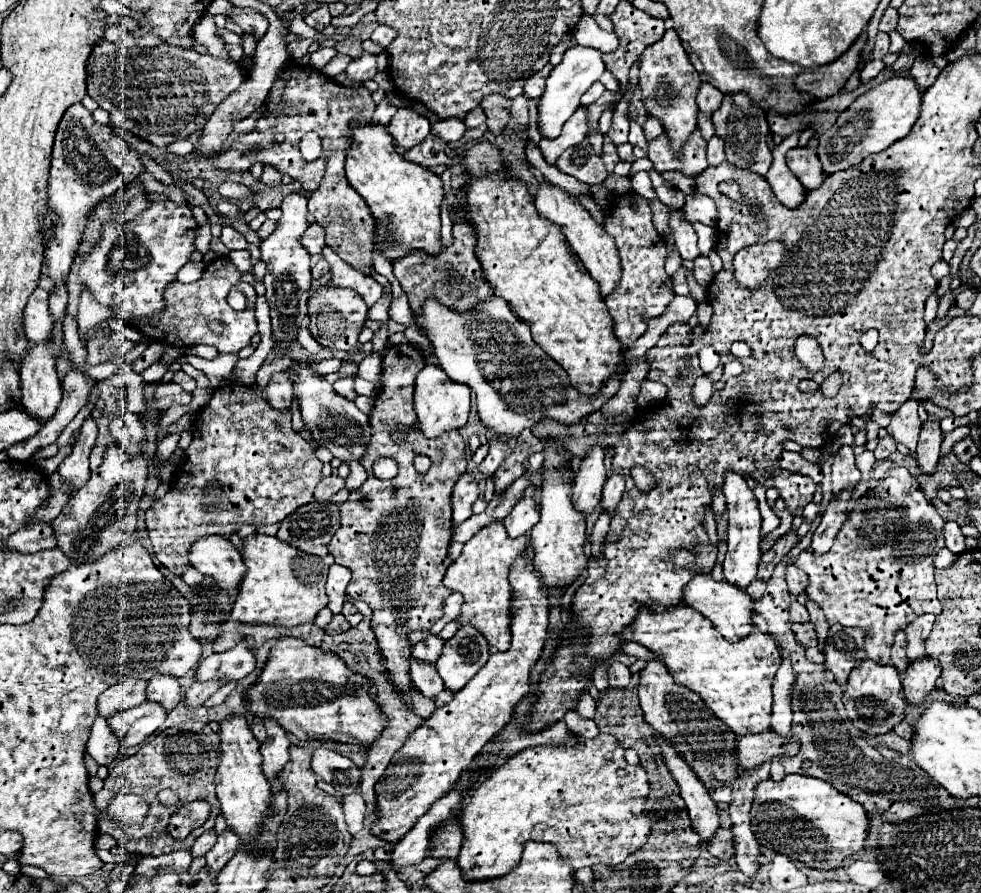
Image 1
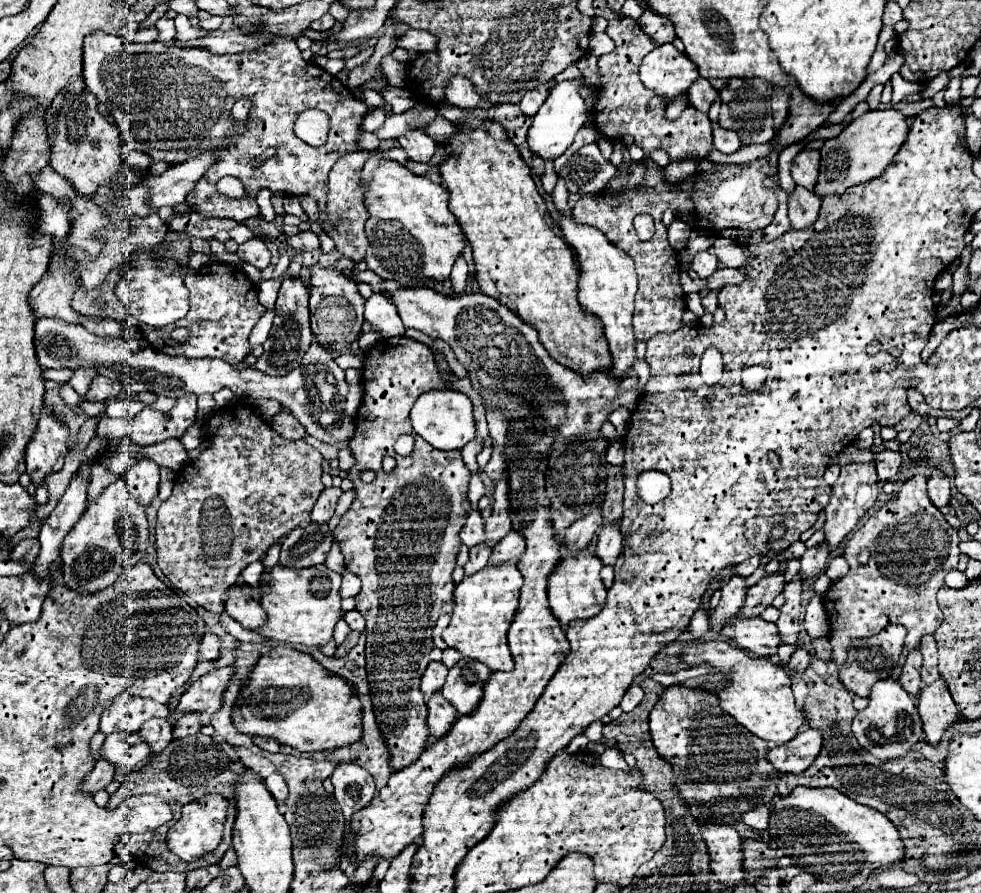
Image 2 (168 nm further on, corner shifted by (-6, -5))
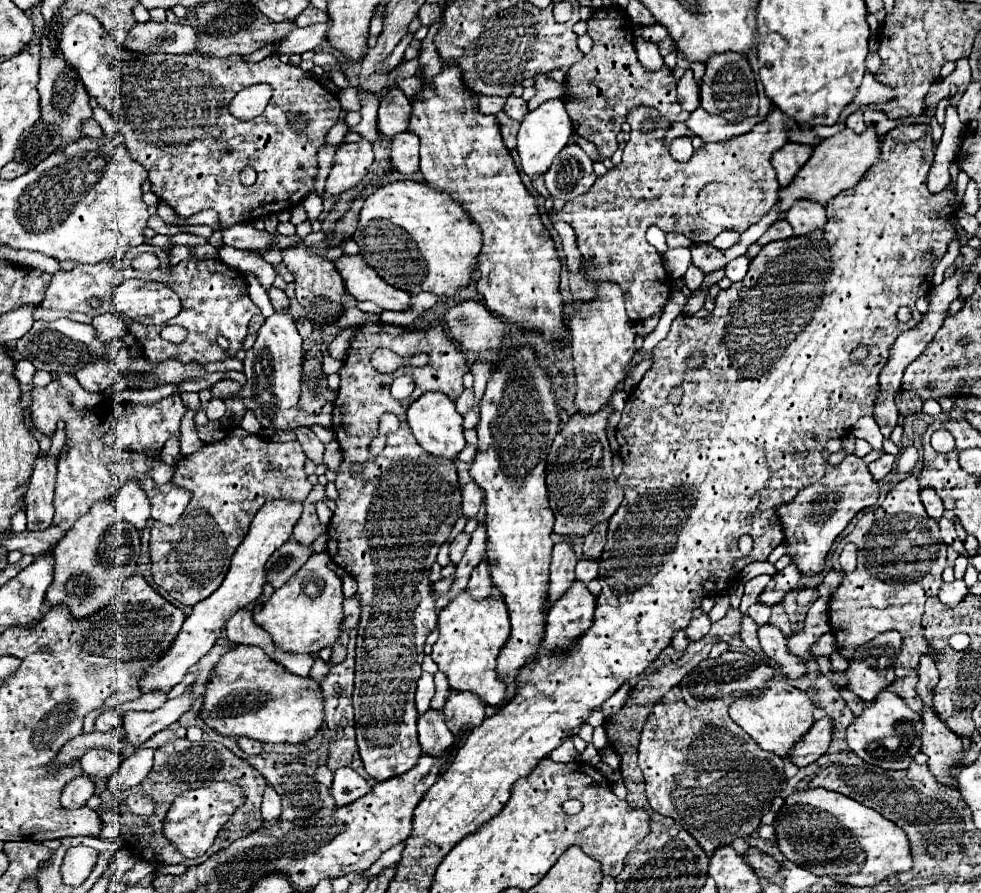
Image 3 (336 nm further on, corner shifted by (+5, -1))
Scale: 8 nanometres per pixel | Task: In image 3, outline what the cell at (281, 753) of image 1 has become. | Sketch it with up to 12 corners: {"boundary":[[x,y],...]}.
{"boundary":[[271,785],[265,787],[261,815],[265,821],[281,813],[279,795]]}

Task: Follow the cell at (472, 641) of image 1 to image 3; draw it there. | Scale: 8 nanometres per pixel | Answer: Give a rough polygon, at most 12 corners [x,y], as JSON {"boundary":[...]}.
{"boundary":[[449,689],[443,707],[453,735],[461,725],[481,725],[487,705],[475,693]]}

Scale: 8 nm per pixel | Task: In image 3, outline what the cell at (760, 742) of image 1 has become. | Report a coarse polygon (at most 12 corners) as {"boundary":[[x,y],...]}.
{"boundary":[[823,717],[797,745],[793,761],[805,767],[819,759],[831,741],[831,719]]}

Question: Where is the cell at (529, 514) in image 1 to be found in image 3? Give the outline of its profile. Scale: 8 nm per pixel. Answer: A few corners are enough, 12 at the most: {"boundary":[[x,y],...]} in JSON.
{"boundary":[[489,561],[477,565],[469,579],[475,599],[491,595]]}

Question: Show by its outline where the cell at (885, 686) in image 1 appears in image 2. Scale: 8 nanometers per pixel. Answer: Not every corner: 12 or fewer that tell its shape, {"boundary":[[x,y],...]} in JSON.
{"boundary":[[878,681],[852,733],[876,759],[926,741],[916,703]]}

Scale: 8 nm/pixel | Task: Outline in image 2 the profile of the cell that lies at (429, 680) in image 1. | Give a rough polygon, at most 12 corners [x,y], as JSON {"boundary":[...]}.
{"boundary":[[442,693],[428,699],[428,727],[444,737],[458,717]]}

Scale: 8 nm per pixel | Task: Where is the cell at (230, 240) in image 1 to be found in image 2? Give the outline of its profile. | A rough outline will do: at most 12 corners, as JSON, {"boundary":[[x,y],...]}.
{"boundary":[[250,239],[238,247],[240,261],[260,271],[270,265],[264,241]]}

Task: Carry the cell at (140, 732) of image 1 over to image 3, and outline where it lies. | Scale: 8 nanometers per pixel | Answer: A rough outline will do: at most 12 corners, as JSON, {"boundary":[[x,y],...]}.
{"boundary":[[107,747],[87,749],[83,773],[109,779],[119,755]]}

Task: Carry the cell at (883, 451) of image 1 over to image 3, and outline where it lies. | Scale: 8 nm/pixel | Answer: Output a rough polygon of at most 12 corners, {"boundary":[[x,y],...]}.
{"boundary":[[883,453],[869,463],[875,481],[885,479],[891,471],[895,457]]}

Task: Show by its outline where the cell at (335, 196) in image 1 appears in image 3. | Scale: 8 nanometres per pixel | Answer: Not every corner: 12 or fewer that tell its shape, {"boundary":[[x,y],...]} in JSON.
{"boundary":[[367,139],[343,143],[325,181],[341,195],[361,183],[373,163]]}

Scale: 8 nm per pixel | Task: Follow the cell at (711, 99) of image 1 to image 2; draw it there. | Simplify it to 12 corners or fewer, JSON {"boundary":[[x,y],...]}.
{"boundary":[[702,75],[690,85],[690,105],[706,113],[718,97]]}

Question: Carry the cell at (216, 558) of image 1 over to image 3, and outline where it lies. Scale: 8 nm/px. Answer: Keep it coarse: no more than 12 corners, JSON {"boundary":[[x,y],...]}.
{"boundary":[[251,609],[237,611],[225,625],[235,645],[257,645],[273,657],[273,641],[257,627]]}

